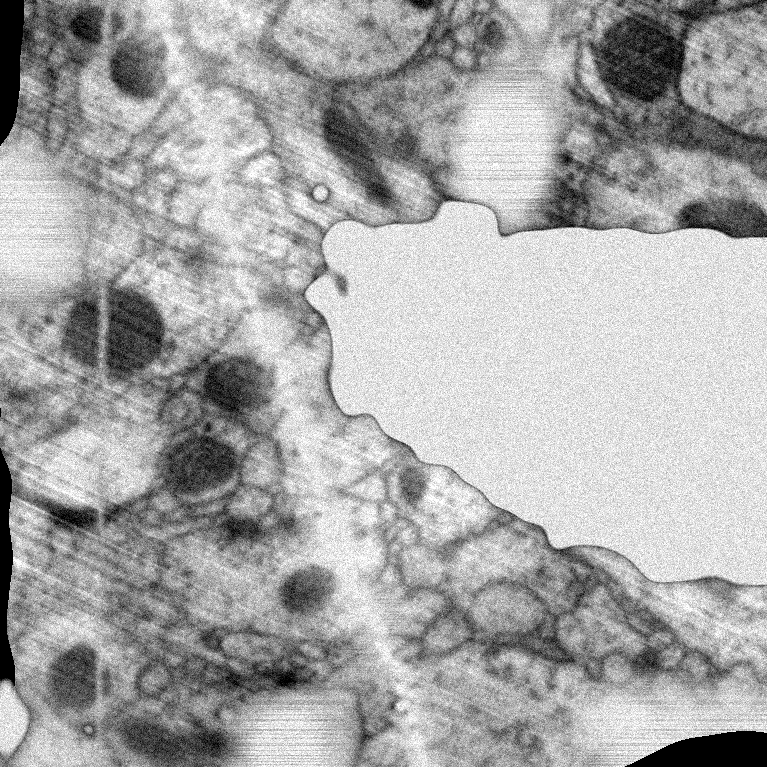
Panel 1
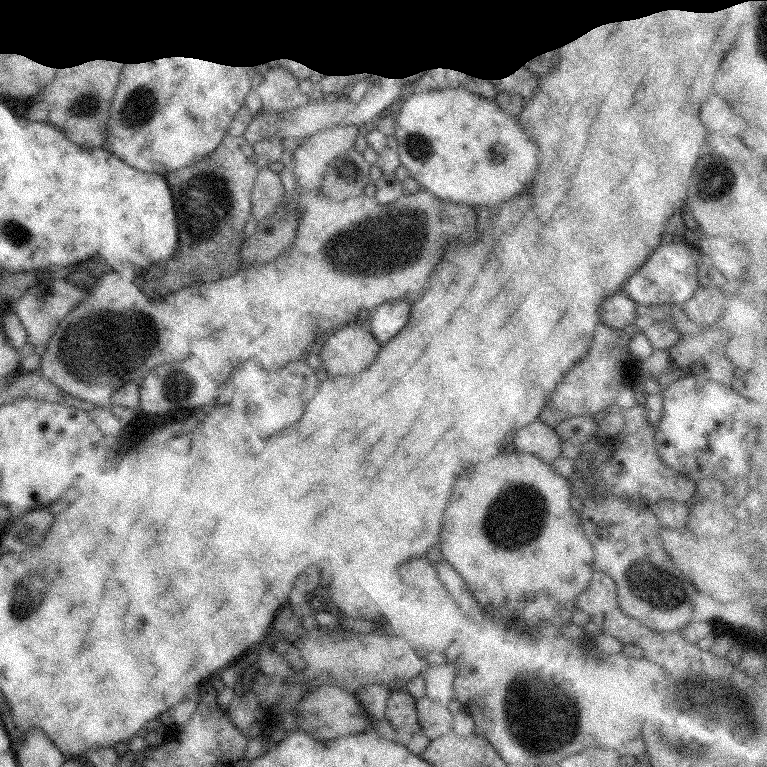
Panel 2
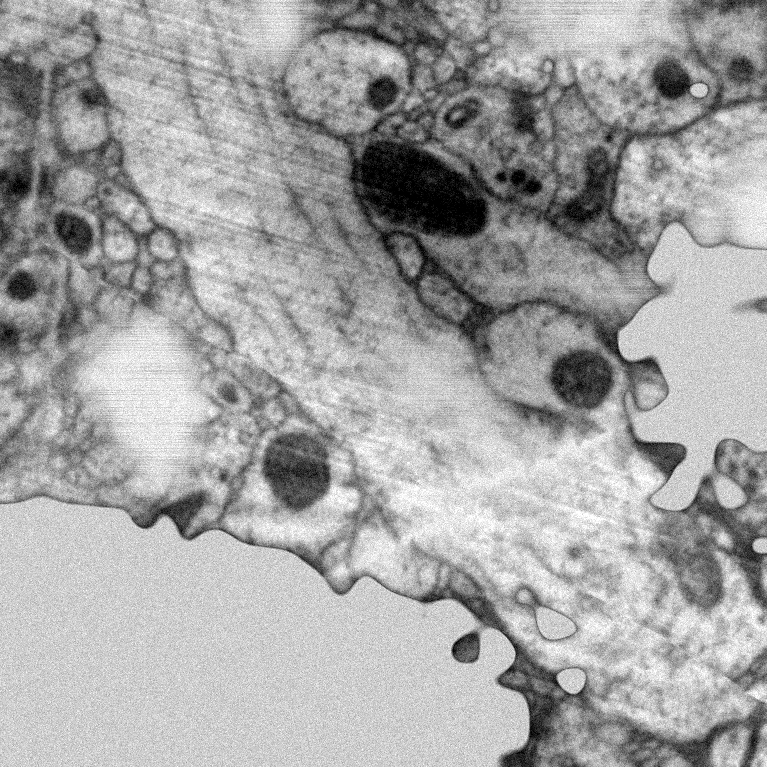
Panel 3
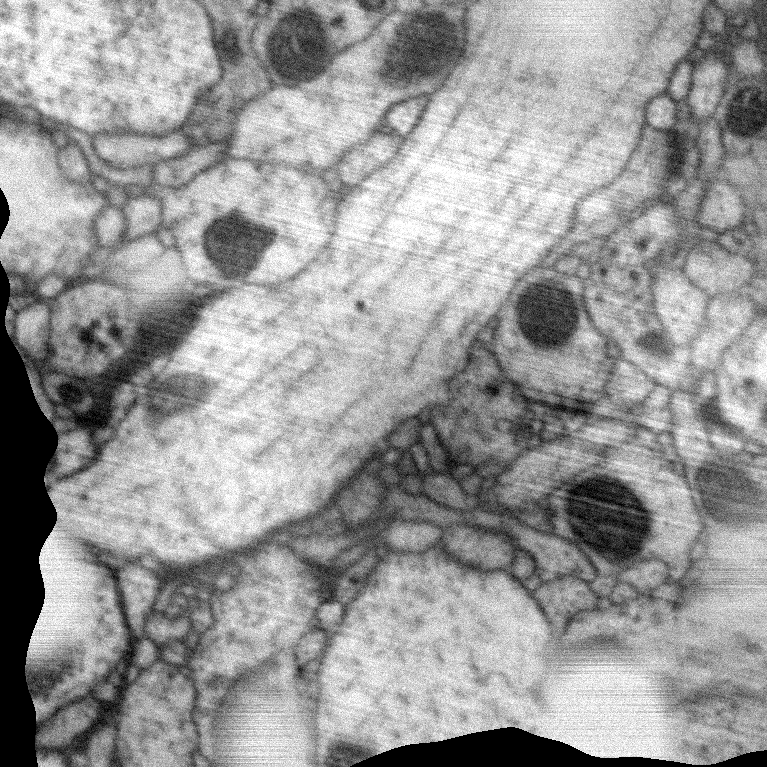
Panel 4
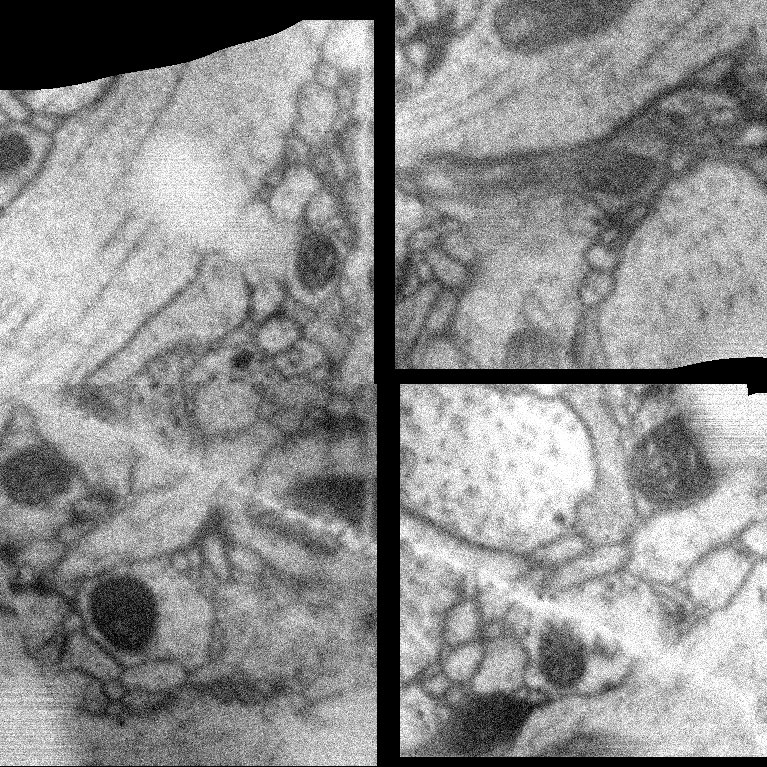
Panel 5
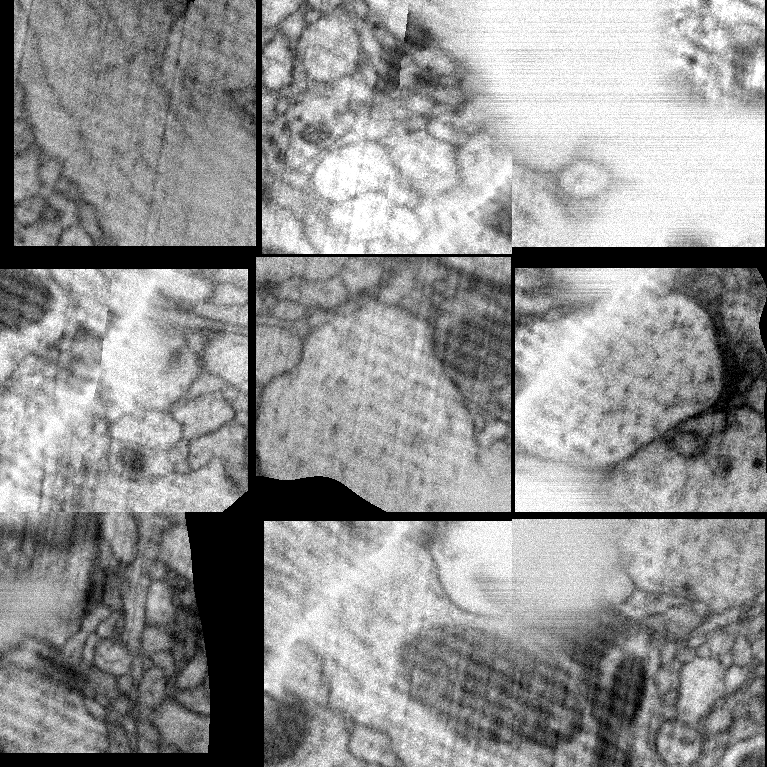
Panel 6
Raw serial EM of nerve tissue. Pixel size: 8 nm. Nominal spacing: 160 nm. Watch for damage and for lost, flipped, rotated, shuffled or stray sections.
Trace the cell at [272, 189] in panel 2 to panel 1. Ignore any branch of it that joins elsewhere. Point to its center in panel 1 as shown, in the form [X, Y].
[590, 74]

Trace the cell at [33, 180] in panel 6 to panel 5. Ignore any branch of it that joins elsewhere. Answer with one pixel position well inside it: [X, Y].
[285, 204]

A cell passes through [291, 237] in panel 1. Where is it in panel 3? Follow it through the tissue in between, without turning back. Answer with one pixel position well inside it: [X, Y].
[177, 311]

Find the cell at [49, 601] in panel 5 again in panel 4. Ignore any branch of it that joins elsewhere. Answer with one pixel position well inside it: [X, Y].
[480, 548]

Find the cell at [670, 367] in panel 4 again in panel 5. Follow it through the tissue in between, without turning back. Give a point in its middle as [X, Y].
[155, 408]

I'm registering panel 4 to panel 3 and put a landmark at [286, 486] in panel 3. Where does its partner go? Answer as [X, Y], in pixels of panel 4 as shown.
[564, 333]

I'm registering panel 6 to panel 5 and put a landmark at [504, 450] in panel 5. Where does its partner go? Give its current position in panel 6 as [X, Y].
[597, 361]

